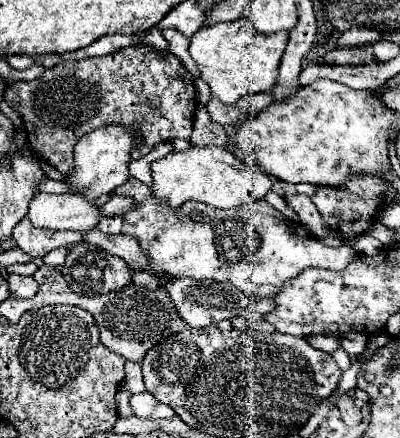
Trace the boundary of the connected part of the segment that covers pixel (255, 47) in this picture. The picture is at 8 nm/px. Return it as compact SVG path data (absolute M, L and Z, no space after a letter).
M239 18L235 22L223 22L223 24L213 24L213 26L203 26L199 28L189 44L189 54L193 60L199 64L201 78L209 84L211 94L217 96L225 104L235 104L241 96L253 94L253 92L269 92L275 86L277 80L277 70L279 70L279 60L283 56L283 50L287 46L287 32L273 32L273 34L261 34L251 28L251 20Z

